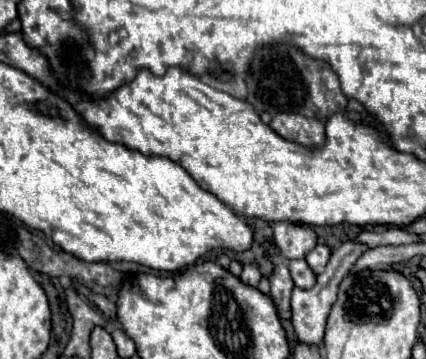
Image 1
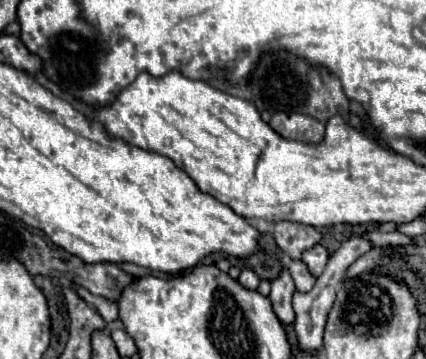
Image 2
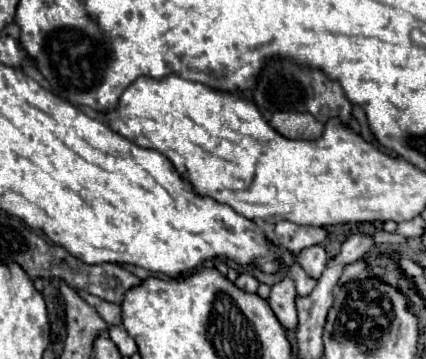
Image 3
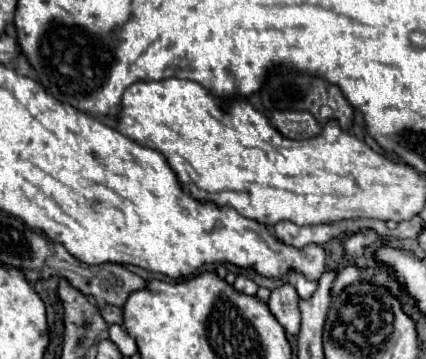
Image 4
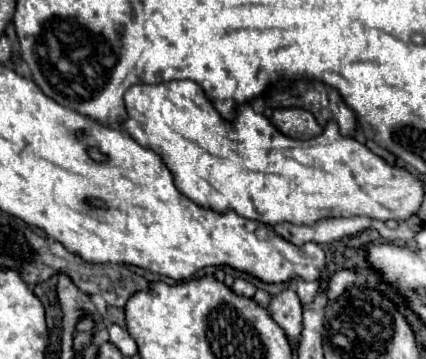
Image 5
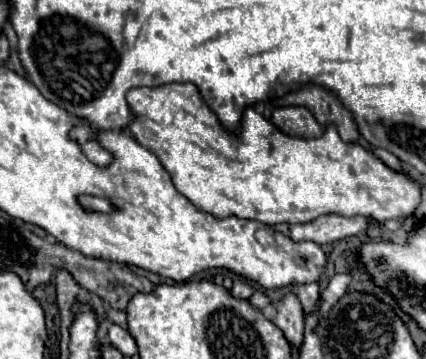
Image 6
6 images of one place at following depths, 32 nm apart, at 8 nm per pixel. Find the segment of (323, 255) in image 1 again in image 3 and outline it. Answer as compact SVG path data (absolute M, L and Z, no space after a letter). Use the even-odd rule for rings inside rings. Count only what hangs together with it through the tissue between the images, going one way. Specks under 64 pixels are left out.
M322 246L306 248L304 252L300 252L300 254L298 254L296 262L306 270L306 274L308 274L308 276L318 278L318 276L322 274L322 270L324 270L324 266L326 266L326 262L328 262L328 258L326 258L326 250L324 250Z

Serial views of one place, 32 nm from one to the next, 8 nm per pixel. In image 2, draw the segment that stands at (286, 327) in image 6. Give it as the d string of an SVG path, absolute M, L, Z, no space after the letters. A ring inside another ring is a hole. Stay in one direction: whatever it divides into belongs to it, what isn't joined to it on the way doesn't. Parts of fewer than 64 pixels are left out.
M282 268L278 278L272 280L272 292L270 292L270 302L276 312L276 316L282 320L282 324L292 324L294 322L294 312L292 312L292 292L294 292L294 280L288 274L288 268Z

